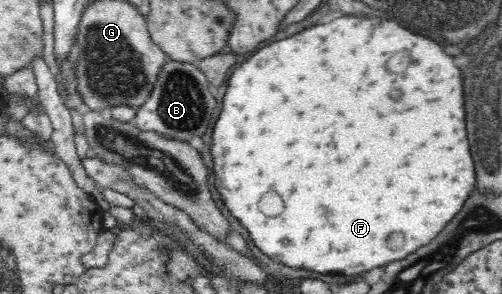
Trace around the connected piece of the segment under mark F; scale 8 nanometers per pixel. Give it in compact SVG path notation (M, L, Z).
M339 17L331 23L303 29L297 35L273 41L271 45L259 49L243 65L235 67L227 79L221 115L217 117L211 131L209 155L213 187L229 215L235 217L239 225L249 233L253 245L261 253L271 257L275 263L283 263L291 269L303 269L321 275L329 273L355 277L367 273L373 267L383 267L388 263L405 259L411 251L417 251L425 243L433 241L437 233L447 225L447 221L461 209L465 197L473 189L475 173L465 135L465 111L461 97L461 77L453 59L445 55L433 41L413 35L397 23L383 19Z

